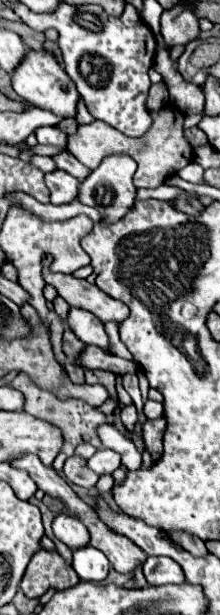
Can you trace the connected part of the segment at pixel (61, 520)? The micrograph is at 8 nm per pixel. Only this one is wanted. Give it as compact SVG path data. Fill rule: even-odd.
M63 512L53 518L53 532L71 550L87 546L87 542L89 542L87 528L77 518L73 518L69 514L63 514Z

